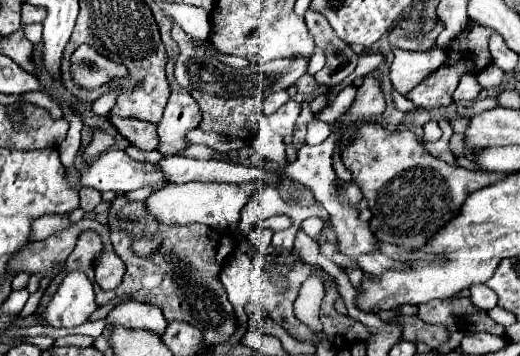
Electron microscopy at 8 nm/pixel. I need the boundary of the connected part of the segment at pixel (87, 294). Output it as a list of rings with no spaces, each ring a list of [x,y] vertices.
[[[74,270],[66,274],[46,310],[38,310],[36,314],[44,318],[44,324],[56,328],[74,328],[84,324],[96,308],[92,282],[82,270]]]

